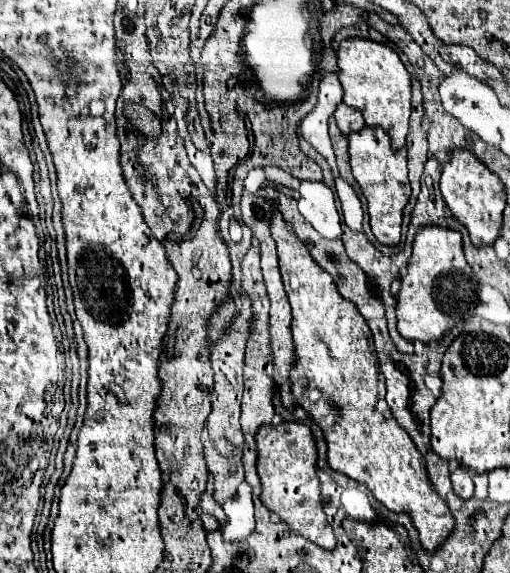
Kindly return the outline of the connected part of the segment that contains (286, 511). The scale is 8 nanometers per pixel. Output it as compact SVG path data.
M285 421L281 425L263 425L255 439L259 449L257 471L263 485L261 501L293 531L323 549L333 549L337 541L323 511L321 483L317 475L317 447L311 429L297 421Z

